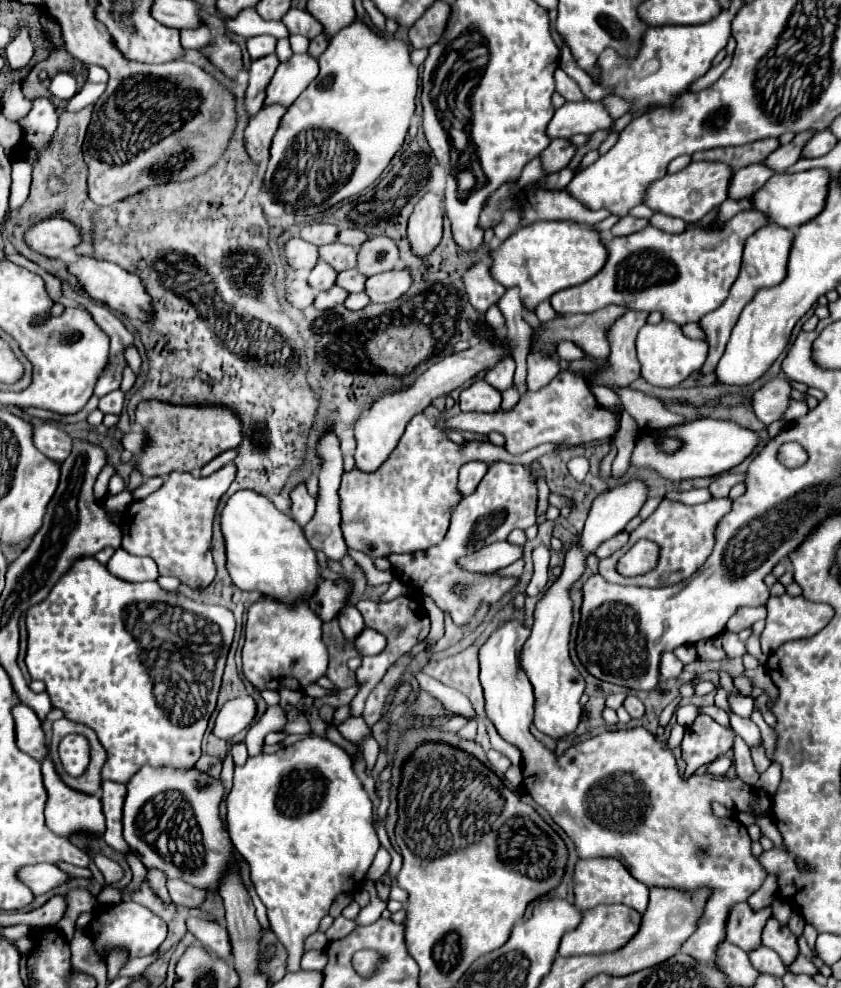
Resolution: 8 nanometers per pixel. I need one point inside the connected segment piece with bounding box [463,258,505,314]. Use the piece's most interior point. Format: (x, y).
(483, 291)

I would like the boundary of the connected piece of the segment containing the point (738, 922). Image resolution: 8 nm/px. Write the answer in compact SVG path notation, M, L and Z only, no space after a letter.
M747 902L731 906L725 924L725 940L743 948L745 952L751 952L761 944L763 924L771 918L771 915L770 906L761 910L753 910Z

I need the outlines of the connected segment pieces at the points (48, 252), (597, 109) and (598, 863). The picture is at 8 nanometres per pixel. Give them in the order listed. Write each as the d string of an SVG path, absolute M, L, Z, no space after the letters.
M63 218L43 220L27 230L27 244L49 258L59 258L67 248L75 248L81 242L81 228Z
M565 102L547 126L551 138L571 138L575 134L593 134L603 128L621 132L629 124L629 116L613 120L603 102Z
M595 858L595 860L579 860L577 868L575 868L575 904L579 910L587 910L599 904L625 904L629 908L639 910L639 914L643 914L647 910L647 902L649 902L649 888L645 884L639 884L639 880L635 880L627 868L623 868L623 864L619 864L619 860L613 858Z

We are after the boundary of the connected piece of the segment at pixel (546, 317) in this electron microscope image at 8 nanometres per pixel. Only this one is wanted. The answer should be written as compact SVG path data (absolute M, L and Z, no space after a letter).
M545 300L543 304L539 304L539 306L535 308L535 314L537 314L537 318L539 318L541 322L549 322L549 320L557 318L557 314L555 314L555 310L551 308L549 300Z

